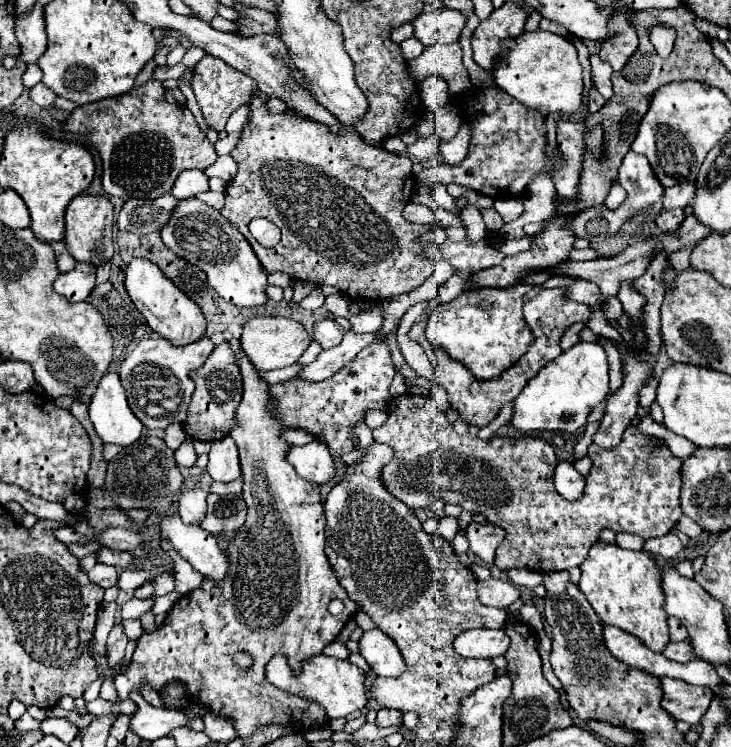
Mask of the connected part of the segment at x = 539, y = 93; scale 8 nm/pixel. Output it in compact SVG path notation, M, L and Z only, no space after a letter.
M533 31L523 33L517 41L505 41L503 49L507 49L507 55L495 63L493 75L497 85L511 97L519 99L525 107L541 111L543 115L553 111L569 111L573 115L581 107L581 65L577 59L577 49L569 39L547 31Z

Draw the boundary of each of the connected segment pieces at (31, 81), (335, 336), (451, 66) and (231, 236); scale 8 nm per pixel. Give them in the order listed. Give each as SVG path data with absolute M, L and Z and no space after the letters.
M31 65L31 67L27 67L27 71L25 71L25 75L23 75L23 85L27 87L27 89L31 89L31 87L35 87L39 81L41 81L41 71L39 71L39 67L37 65Z
M321 319L313 327L313 341L321 345L321 349L331 349L341 343L345 329L333 319Z
M459 43L425 47L417 59L409 61L409 71L415 75L415 81L423 81L427 75L439 73L449 83L451 89L449 103L455 103L455 97L471 87L467 69L463 67L459 53L461 53Z
M199 199L179 201L161 229L161 239L177 257L205 271L209 285L229 303L237 307L259 307L267 301L267 273L259 267L259 259L255 257L249 241L213 207L201 203Z

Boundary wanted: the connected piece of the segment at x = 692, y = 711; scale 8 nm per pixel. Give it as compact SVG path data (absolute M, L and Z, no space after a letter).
M663 677L661 687L663 687L661 705L671 717L687 721L693 727L701 723L711 703L709 687L683 683L683 679L673 679L673 677Z

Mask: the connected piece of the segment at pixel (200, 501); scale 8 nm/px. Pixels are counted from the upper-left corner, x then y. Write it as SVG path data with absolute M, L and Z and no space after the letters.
M183 487L179 495L179 515L185 523L199 523L203 519L205 491L197 487Z

